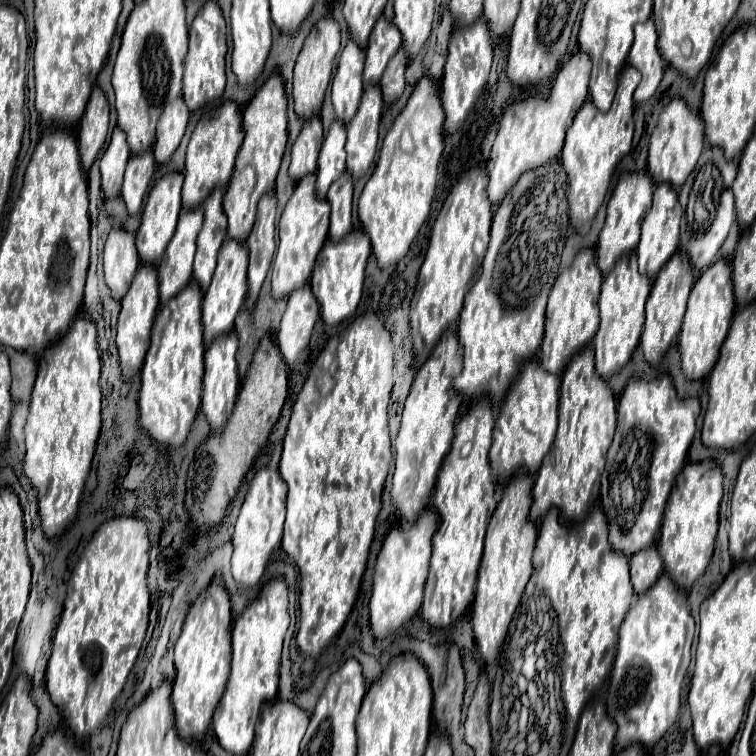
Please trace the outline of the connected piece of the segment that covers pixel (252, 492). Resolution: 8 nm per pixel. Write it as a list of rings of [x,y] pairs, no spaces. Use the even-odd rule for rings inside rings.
[[[270,467],[260,469],[250,481],[244,505],[236,521],[236,531],[232,537],[232,543],[234,543],[232,573],[240,591],[250,591],[260,583],[272,551],[282,541],[282,527],[284,527],[284,517],[286,517],[284,497],[286,497],[286,483],[282,481],[280,473],[272,471]]]

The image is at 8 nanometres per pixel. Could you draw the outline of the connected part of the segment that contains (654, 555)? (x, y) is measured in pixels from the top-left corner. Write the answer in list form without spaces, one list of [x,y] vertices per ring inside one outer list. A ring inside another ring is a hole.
[[[656,545],[638,551],[634,557],[630,557],[630,575],[636,595],[646,593],[650,585],[660,577],[662,573],[662,557],[656,549]]]

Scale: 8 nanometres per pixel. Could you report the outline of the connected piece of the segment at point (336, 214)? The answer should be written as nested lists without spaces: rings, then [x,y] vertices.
[[[348,173],[332,183],[328,203],[332,205],[330,241],[342,241],[352,231],[352,177]]]

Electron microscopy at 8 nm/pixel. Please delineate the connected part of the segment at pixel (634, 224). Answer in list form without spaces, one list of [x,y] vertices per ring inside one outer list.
[[[624,173],[620,177],[620,181],[614,187],[614,193],[608,201],[608,215],[606,215],[606,223],[604,229],[600,233],[598,239],[598,257],[596,263],[600,267],[602,273],[610,273],[610,269],[616,265],[618,257],[622,257],[624,253],[630,253],[632,249],[636,249],[638,245],[638,237],[640,237],[640,225],[646,217],[646,213],[650,211],[652,205],[652,191],[654,191],[654,183],[650,181],[650,177],[644,173]]]

